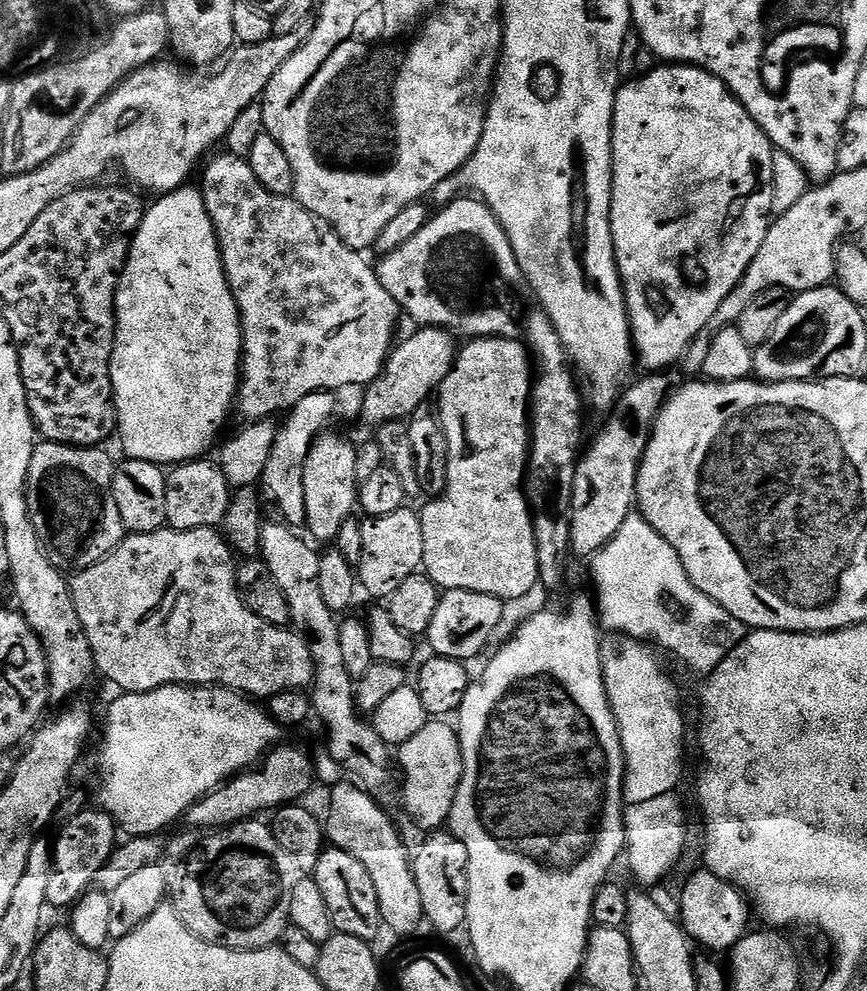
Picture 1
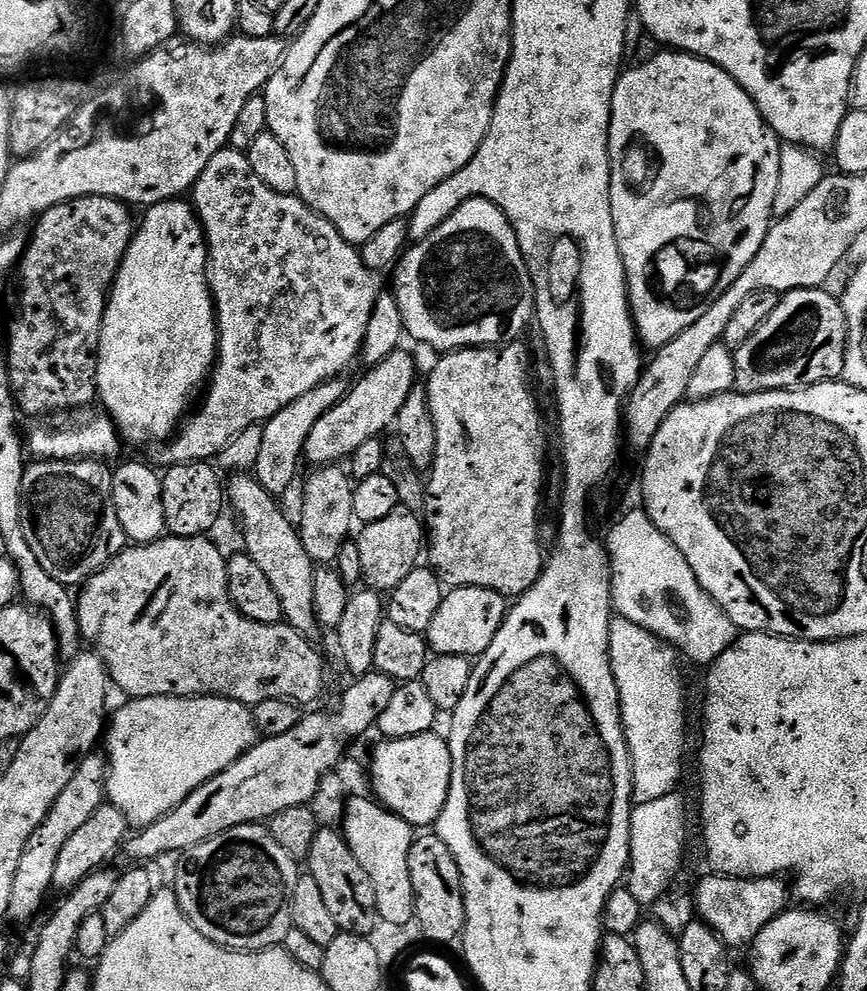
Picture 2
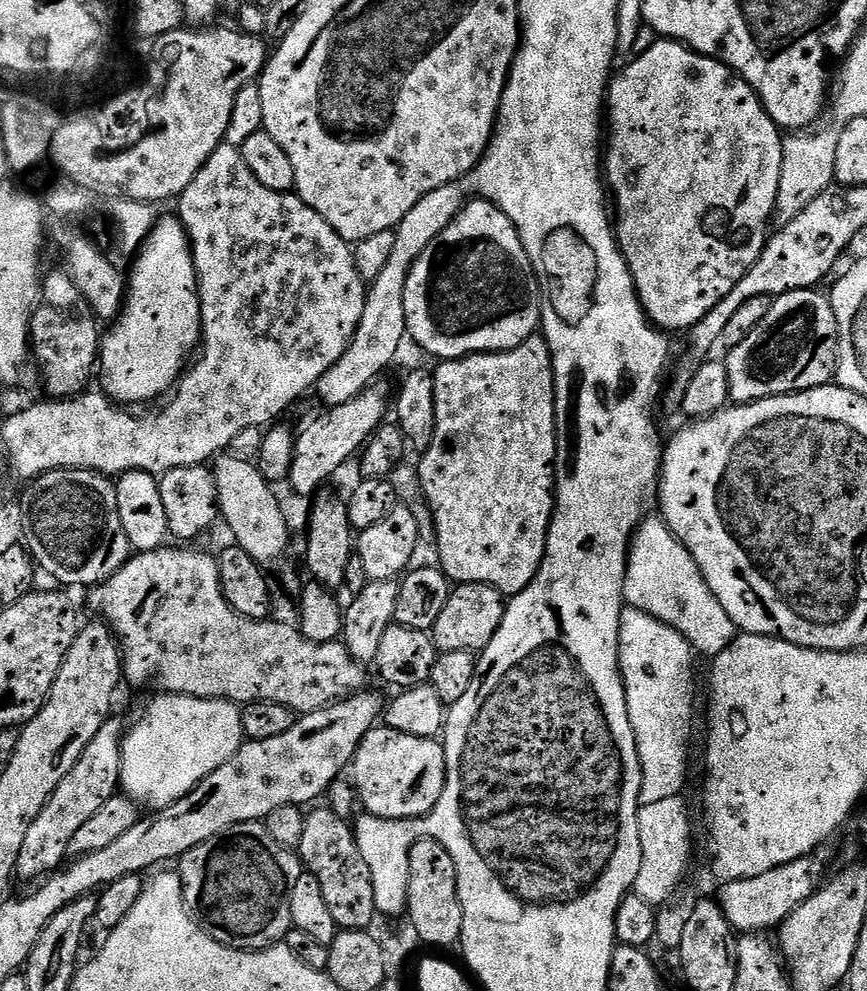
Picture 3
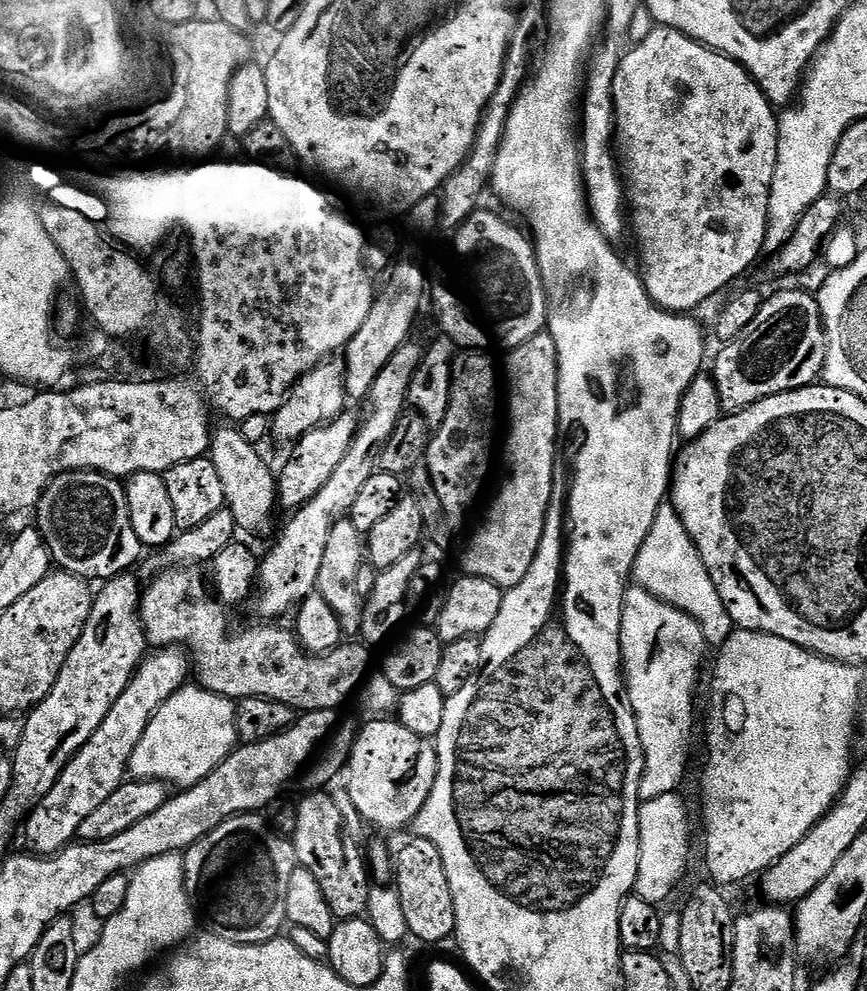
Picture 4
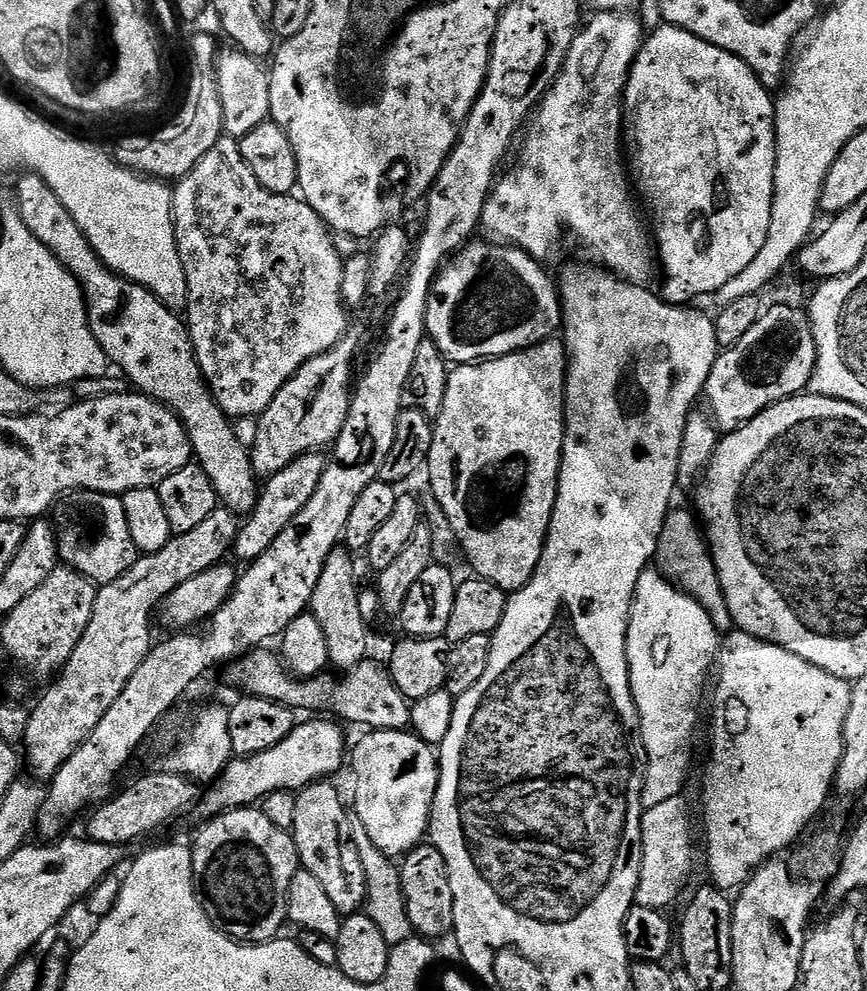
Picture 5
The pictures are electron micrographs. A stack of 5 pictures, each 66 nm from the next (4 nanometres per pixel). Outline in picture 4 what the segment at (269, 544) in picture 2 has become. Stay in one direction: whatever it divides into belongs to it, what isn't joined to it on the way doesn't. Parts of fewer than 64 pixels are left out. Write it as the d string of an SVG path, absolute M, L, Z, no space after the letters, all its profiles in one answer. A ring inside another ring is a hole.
M224 426L220 433L210 440L210 459L222 484L222 494L226 511L236 523L237 529L244 532L260 532L264 528L264 515L274 504L277 477L260 461L260 456L235 432L235 427Z

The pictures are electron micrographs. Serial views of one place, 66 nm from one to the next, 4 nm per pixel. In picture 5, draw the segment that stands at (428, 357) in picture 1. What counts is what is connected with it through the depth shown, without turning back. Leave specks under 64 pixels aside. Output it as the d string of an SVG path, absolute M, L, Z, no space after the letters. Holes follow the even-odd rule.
M307 452L305 456L290 462L290 466L278 470L278 474L267 477L263 481L256 497L256 505L252 507L251 512L247 513L245 520L248 521L245 524L243 521L239 525L234 556L236 552L238 559L251 562L266 554L266 550L270 550L274 538L278 538L278 534L282 534L282 530L286 530L286 526L294 522L294 514L298 514L298 510L302 510L302 506L306 506L306 502L314 498L314 490L318 490L318 482L322 482L325 463L323 455Z

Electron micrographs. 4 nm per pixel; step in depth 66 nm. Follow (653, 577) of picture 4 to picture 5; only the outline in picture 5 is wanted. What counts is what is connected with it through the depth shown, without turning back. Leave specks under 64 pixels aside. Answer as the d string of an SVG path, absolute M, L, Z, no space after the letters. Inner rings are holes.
M676 507L669 511L668 517L664 519L660 540L656 544L654 564L661 576L671 580L681 592L692 596L702 606L702 610L706 610L717 632L727 634L734 628L732 615L722 594L722 586L712 561L712 554L708 551L705 533L697 517L689 512Z

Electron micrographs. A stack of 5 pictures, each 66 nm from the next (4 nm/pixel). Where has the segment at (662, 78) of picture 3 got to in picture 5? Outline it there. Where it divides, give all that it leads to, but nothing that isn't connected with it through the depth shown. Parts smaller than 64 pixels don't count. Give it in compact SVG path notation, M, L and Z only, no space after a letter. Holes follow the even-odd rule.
M661 23L660 27L651 29L640 46L636 61L628 75L624 87L624 130L623 143L626 145L627 155L630 157L630 172L634 177L634 188L644 199L646 207L652 211L650 232L654 237L654 252L658 257L658 268L664 271L663 299L669 304L681 306L691 305L699 296L711 297L712 293L722 290L730 278L742 274L754 258L758 258L758 250L766 246L766 234L770 234L770 214L772 213L772 199L774 198L774 178L776 177L776 105L774 96L764 83L734 54L698 38L672 24Z

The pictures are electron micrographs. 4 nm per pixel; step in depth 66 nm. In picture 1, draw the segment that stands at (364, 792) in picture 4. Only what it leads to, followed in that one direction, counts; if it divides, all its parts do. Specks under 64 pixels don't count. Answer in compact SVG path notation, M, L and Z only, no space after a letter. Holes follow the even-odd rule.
M440 718L433 719L422 730L418 730L418 734L410 738L410 742L399 745L398 768L402 773L402 804L404 800L405 810L412 815L412 820L418 827L428 828L424 830L440 830L447 825L462 778L463 765L459 731Z

